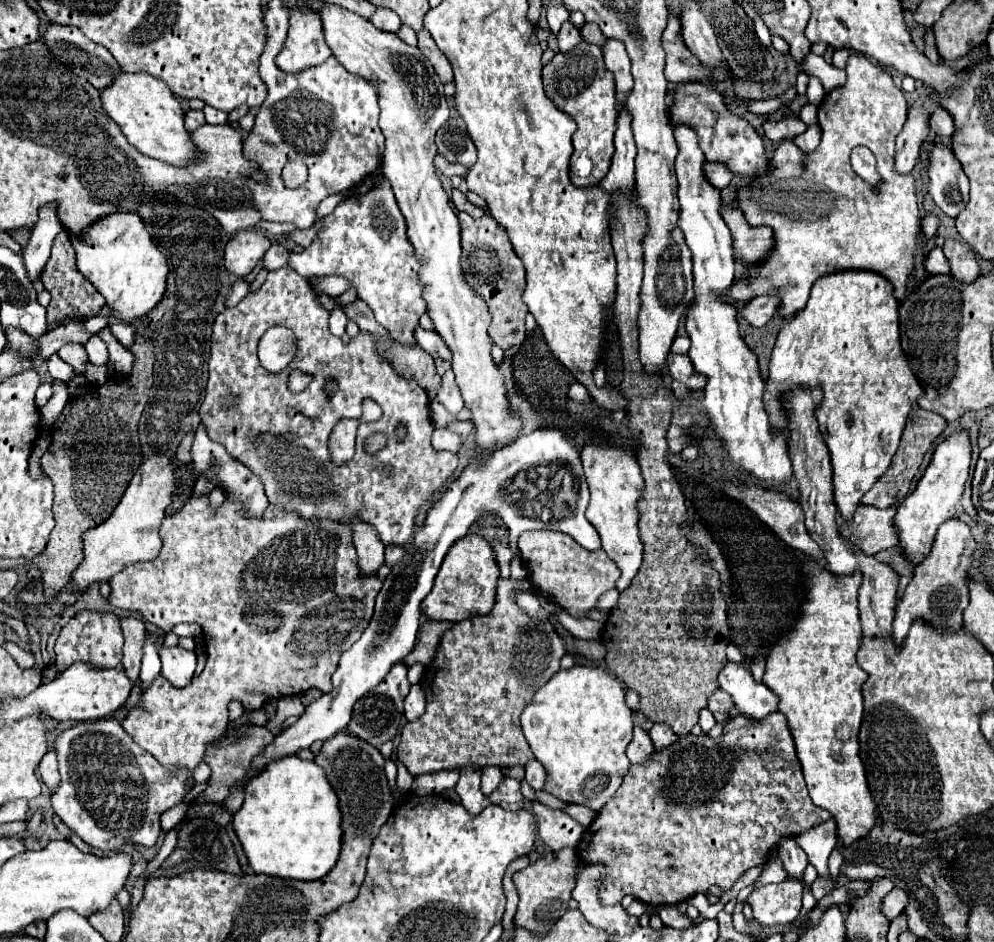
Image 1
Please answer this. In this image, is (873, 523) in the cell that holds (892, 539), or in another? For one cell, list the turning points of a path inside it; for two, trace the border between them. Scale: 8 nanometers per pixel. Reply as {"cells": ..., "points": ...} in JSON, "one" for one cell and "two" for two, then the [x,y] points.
{"cells":"one","points":[[882,530]]}

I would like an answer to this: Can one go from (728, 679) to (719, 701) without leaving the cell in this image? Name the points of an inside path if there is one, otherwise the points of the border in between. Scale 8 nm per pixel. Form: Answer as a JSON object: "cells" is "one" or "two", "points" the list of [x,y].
{"cells":"two","points":[[719,688],[722,691],[728,693],[730,697],[732,697],[732,701],[734,702],[734,708]]}

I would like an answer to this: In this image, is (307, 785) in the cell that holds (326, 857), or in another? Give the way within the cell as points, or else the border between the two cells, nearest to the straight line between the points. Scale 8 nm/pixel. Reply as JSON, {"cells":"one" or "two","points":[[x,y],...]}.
{"cells":"one","points":[[326,856],[308,814]]}

